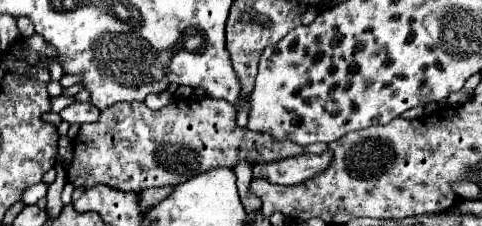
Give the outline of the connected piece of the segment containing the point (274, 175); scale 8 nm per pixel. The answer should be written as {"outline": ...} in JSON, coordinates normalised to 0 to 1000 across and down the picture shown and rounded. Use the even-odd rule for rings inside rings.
{"outline":[[[685,673],[664,690],[618,681],[573,717],[535,717],[523,735],[523,788],[552,788],[564,814],[622,814],[660,761],[672,761],[685,726]]]}

